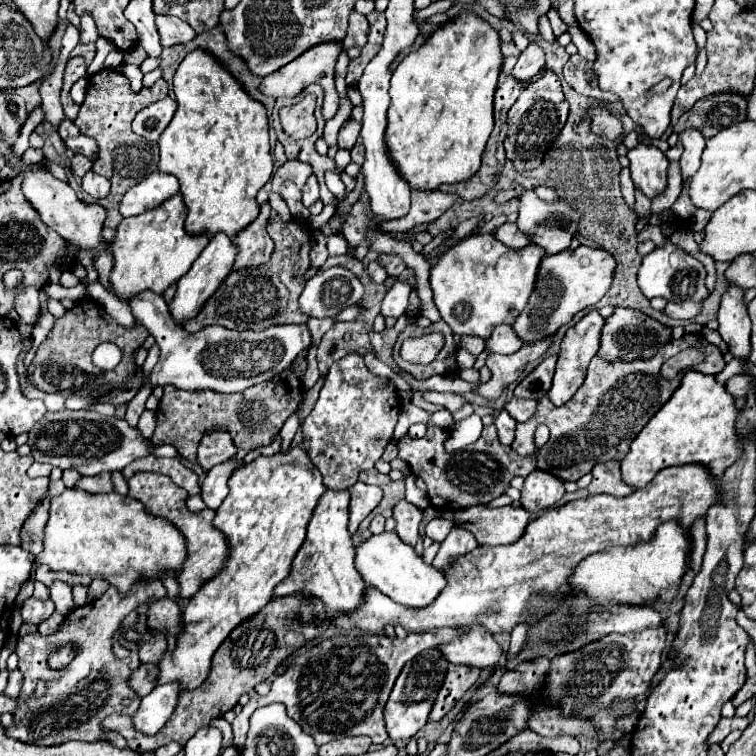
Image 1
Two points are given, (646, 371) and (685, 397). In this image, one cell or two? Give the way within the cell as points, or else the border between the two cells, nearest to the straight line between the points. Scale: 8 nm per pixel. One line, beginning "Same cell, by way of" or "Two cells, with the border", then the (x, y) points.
Two cells, with the border (627, 454), (633, 439), (658, 414), (659, 409), (671, 399), (675, 391), (680, 387), (682, 379)

